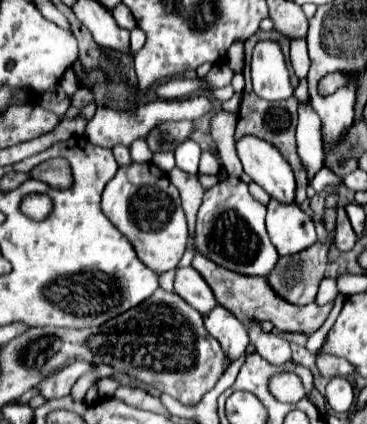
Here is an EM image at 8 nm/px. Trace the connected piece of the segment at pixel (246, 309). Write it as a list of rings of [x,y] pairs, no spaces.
[[[195,254],[191,266],[205,278],[205,282],[211,286],[211,290],[215,292],[215,298],[221,306],[229,308],[239,320],[243,318],[255,318],[259,322],[263,320],[271,320],[273,326],[281,332],[305,332],[305,334],[313,334],[329,316],[333,302],[319,306],[319,304],[305,304],[305,306],[297,306],[297,304],[289,304],[287,300],[281,300],[281,296],[275,296],[273,288],[269,288],[269,282],[265,278],[253,278],[253,276],[241,276],[237,272],[229,272],[227,268],[215,266],[211,260],[205,260],[205,256]]]

